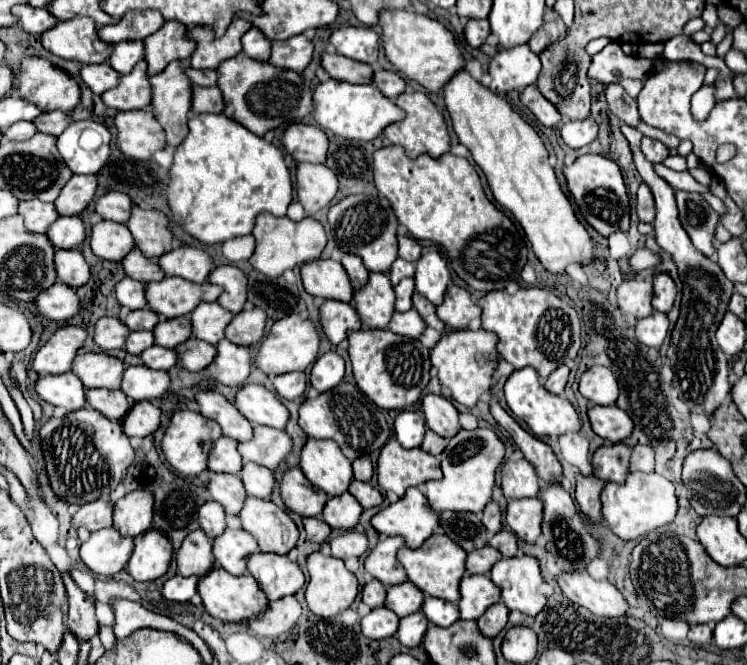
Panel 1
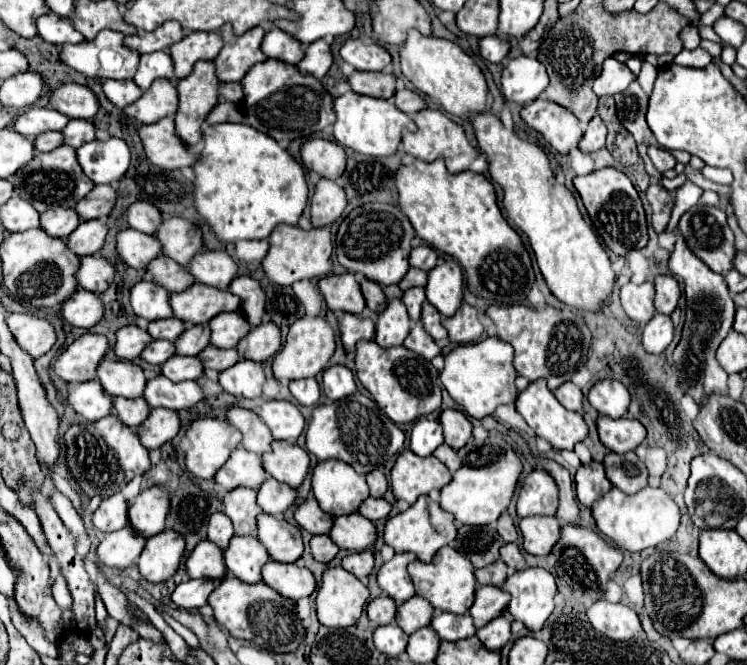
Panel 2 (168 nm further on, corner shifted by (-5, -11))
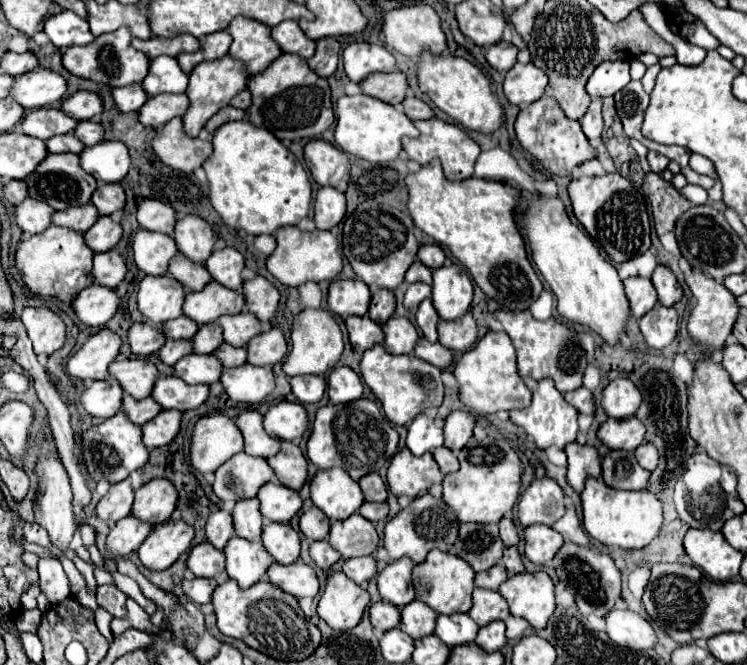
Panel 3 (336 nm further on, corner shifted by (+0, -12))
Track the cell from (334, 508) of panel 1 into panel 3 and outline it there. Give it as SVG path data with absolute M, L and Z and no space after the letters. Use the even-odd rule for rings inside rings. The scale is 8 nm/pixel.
M353 514L347 520L331 522L329 544L347 560L355 556L371 556L377 548L379 536L369 520Z

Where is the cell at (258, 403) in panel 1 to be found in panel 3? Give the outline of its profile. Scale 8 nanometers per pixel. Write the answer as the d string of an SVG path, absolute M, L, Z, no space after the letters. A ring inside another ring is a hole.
M281 400L271 404L263 424L267 434L277 440L299 440L307 430L307 412L299 402Z

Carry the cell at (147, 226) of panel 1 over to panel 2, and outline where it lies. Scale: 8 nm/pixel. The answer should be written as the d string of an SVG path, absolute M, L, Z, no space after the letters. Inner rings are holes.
M170 217L164 219L156 237L164 245L164 255L172 257L180 265L188 265L192 257L204 247L202 231L188 219Z

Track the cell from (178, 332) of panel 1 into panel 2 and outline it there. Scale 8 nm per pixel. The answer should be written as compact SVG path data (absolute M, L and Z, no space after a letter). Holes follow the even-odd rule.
M190 325L184 335L176 341L178 355L198 355L210 345L210 327L204 325Z

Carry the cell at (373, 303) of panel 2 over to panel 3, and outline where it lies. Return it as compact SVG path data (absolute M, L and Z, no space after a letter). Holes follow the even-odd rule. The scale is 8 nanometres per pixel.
M379 290L373 294L367 316L377 324L385 324L395 310L395 296L391 290Z

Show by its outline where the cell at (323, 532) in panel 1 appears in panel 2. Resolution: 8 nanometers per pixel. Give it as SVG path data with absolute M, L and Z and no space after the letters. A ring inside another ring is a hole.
M316 535L316 537L312 537L310 547L312 547L314 559L320 561L320 563L330 563L336 557L336 553L338 553L336 543L332 543L332 539L328 535Z

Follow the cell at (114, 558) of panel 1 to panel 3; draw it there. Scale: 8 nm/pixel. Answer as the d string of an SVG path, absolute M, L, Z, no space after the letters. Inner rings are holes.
M127 516L111 528L107 536L107 550L113 558L129 556L143 544L149 532L151 532L151 524L141 522L135 516Z

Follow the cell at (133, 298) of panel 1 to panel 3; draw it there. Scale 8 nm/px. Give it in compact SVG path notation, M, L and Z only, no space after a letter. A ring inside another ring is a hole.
M145 276L137 292L139 312L155 324L179 318L185 292L187 290L171 276Z

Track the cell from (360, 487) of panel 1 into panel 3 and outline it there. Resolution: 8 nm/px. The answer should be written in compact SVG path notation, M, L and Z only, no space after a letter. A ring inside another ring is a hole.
M365 502L365 504L359 508L359 514L365 516L367 520L371 520L371 522L383 520L383 518L387 516L387 512L389 512L387 502Z

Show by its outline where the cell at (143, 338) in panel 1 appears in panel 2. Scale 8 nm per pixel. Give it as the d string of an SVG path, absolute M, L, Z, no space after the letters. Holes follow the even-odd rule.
M152 341L146 349L144 349L144 355L142 359L148 361L148 363L154 363L154 365L162 365L166 363L170 357L176 355L176 347L172 341Z

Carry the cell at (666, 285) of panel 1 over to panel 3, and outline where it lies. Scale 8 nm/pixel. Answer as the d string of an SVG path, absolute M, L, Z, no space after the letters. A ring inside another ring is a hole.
M657 266L653 276L651 276L651 282L653 282L657 296L659 296L659 302L663 306L673 306L675 302L681 300L683 290L681 290L677 278L673 276L673 272L667 266Z

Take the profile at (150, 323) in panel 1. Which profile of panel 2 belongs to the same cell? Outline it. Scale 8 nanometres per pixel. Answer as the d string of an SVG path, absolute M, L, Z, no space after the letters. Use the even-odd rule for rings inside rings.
M176 317L152 321L152 323L148 325L148 333L150 333L154 339L168 339L168 341L176 341L176 339L182 335L184 329L186 329L186 323L182 323L182 321L176 319Z

